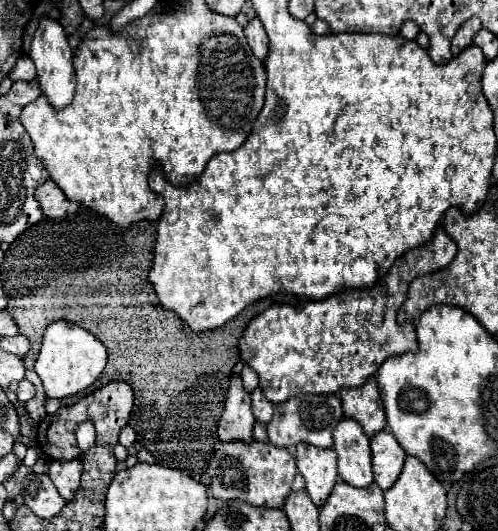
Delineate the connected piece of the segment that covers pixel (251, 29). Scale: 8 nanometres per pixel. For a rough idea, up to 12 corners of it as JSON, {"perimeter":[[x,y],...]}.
{"perimeter":[[259,18],[245,28],[247,44],[265,62],[269,40]]}

